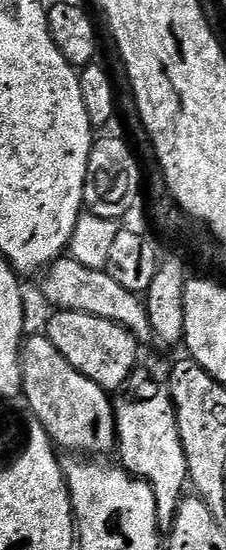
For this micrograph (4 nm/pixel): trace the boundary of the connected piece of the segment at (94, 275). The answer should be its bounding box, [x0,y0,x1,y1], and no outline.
[41,258,153,342]

